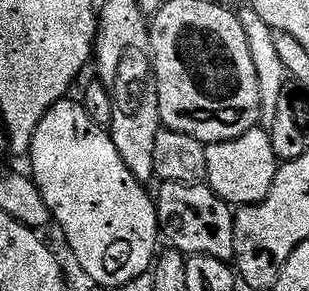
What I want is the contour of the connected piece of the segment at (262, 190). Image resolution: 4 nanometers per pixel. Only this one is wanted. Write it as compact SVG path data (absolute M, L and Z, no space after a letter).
M258 126L247 130L247 134L239 134L239 138L231 138L227 142L215 142L206 147L205 153L207 187L231 206L258 204L263 202L263 198L267 198L267 194L271 194L279 161L275 154L273 137L266 129Z

